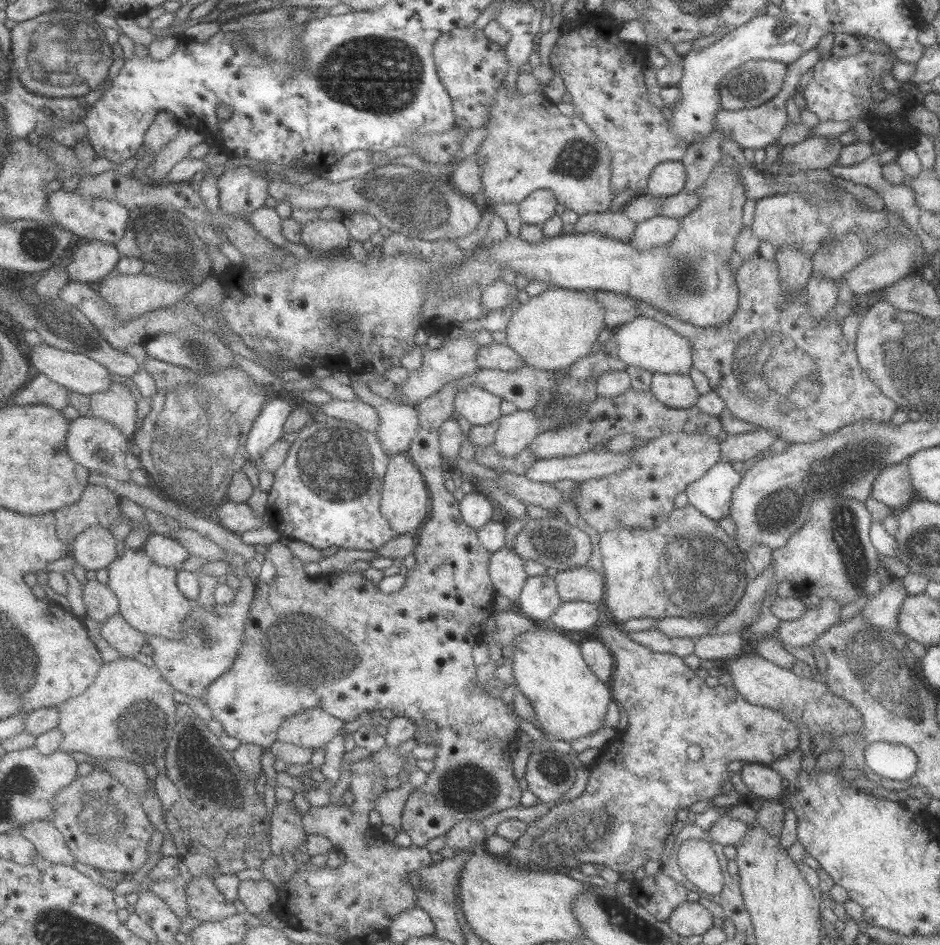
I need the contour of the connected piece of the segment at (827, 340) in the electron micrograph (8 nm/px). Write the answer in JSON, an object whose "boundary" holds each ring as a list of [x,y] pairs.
{"boundary":[[[753,252],[751,256],[742,260],[741,265],[736,270],[735,277],[738,288],[738,305],[731,318],[726,323],[720,324],[719,326],[696,327],[693,326],[693,324],[681,322],[680,320],[657,310],[654,306],[651,306],[646,302],[641,302],[640,300],[634,300],[636,302],[636,309],[639,311],[640,315],[652,318],[653,320],[658,320],[661,324],[666,324],[672,331],[675,331],[677,334],[680,334],[688,340],[690,347],[692,348],[692,367],[696,368],[706,376],[711,392],[715,392],[715,395],[719,396],[721,401],[725,401],[725,410],[729,410],[733,416],[739,420],[743,420],[743,422],[757,424],[760,429],[773,430],[776,432],[776,438],[783,440],[783,442],[806,443],[816,441],[822,436],[835,432],[838,428],[861,421],[873,421],[874,423],[888,422],[891,415],[896,411],[897,406],[889,398],[886,398],[879,391],[877,386],[874,386],[872,380],[861,368],[856,357],[855,345],[843,337],[843,334],[841,333],[841,322],[838,323],[835,320],[834,309],[826,312],[820,320],[816,321],[809,314],[806,305],[806,290],[804,288],[800,288],[794,295],[789,293],[784,295],[779,282],[778,264],[776,263],[776,260],[765,259],[758,252]]]}

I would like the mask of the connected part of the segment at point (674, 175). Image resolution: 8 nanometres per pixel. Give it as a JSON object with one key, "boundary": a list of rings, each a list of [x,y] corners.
{"boundary":[[[666,161],[657,164],[647,178],[646,188],[642,192],[656,197],[667,197],[679,192],[685,186],[686,168],[683,161]]]}

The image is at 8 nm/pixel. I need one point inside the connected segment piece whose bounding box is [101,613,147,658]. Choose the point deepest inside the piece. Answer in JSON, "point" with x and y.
{"point":[117,631]}

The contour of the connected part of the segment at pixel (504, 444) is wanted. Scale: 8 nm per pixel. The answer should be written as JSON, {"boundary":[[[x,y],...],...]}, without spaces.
{"boundary":[[[518,409],[503,415],[500,421],[494,445],[506,457],[519,456],[544,431],[541,419],[533,410]]]}

